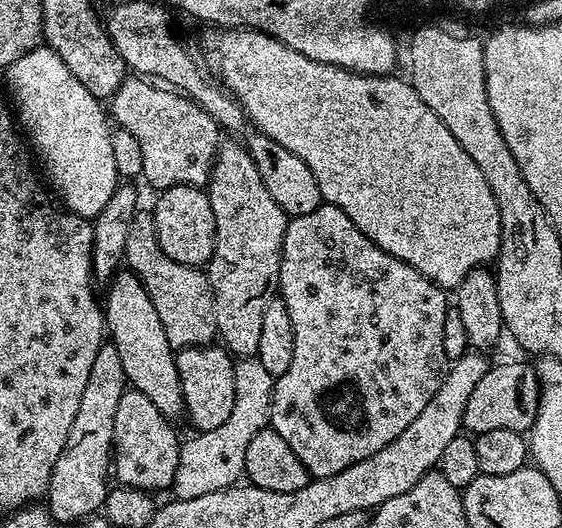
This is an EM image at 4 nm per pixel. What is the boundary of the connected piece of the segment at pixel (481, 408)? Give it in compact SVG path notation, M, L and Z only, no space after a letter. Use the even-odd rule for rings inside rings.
M522 361L491 364L484 379L476 383L476 388L468 398L462 424L474 435L484 431L516 431L525 434L534 425L538 414L538 390L538 370L533 364L525 365Z

